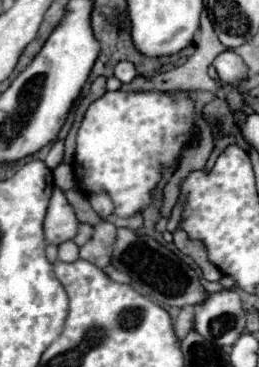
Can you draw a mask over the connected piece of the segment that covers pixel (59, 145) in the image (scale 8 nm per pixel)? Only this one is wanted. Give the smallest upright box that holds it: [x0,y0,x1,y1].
[45,141,63,169]

